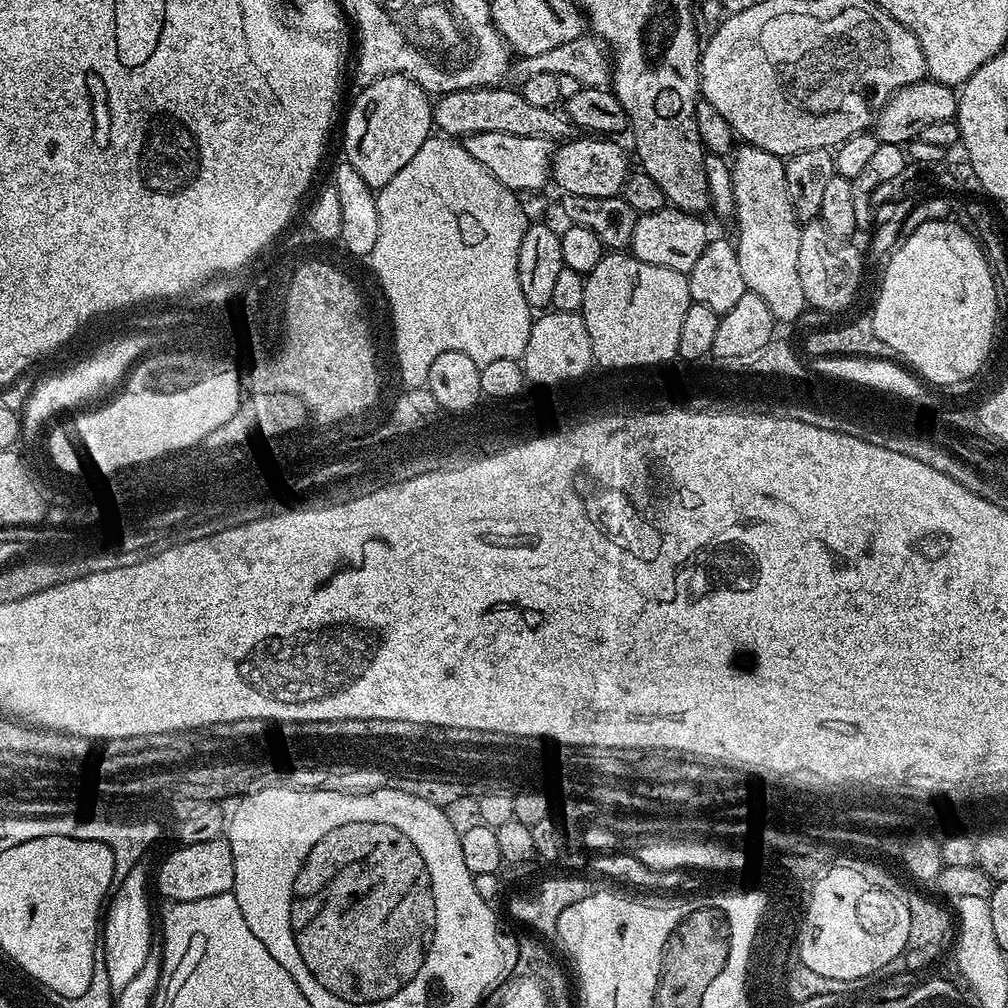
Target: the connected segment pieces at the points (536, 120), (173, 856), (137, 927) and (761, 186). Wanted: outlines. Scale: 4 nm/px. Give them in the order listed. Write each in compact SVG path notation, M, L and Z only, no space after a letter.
M493 86L443 93L433 105L433 125L450 138L463 138L471 133L506 133L519 137L546 137L560 142L575 135L575 125L562 116L560 118L555 109L533 106L519 91L503 88Z
M217 838L208 842L194 842L193 844L180 844L176 846L176 849L165 858L160 864L160 869L155 869L154 872L154 888L161 892L165 896L165 901L168 902L194 902L198 898L212 898L214 894L226 894L234 889L234 854L230 850L227 839Z
M140 861L124 878L122 885L113 891L107 905L102 924L102 943L105 948L105 962L108 968L111 990L119 994L127 983L138 974L146 962L146 955L152 947L152 930L150 928L150 868L147 863Z
M751 146L737 147L730 160L736 199L734 223L740 231L740 240L737 239L735 245L742 282L746 282L748 291L766 302L773 321L788 324L801 319L806 305L802 282L798 279L798 242L802 225L794 214L794 206L790 206L784 165L781 157Z

